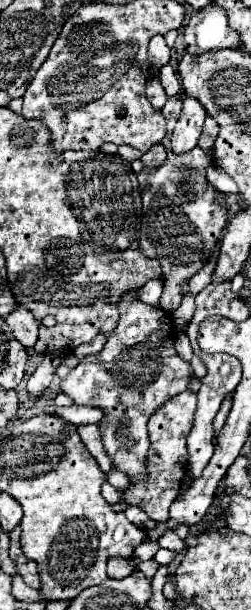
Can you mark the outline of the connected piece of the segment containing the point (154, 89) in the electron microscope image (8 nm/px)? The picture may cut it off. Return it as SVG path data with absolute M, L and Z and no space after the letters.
M152 76L152 78L150 78L150 82L148 82L148 86L146 86L146 96L148 96L150 104L154 106L154 110L160 110L160 108L164 106L164 102L166 102L166 92L164 92L158 76Z

